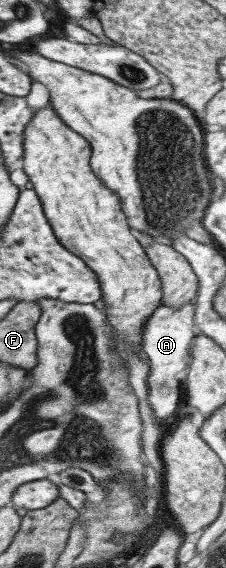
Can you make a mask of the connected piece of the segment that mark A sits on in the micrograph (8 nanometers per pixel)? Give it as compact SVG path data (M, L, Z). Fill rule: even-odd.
M188 302L182 306L159 305L146 319L140 332L140 352L146 357L148 375L146 376L147 402L153 412L156 423L165 431L167 418L176 415L182 402L182 380L188 365L185 362L187 347L191 338L198 333L194 325L195 303Z

